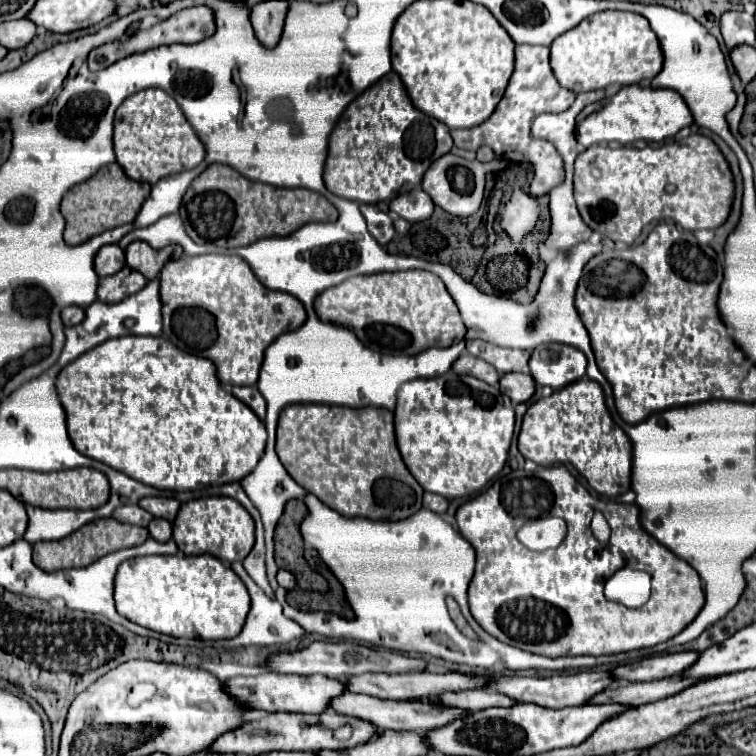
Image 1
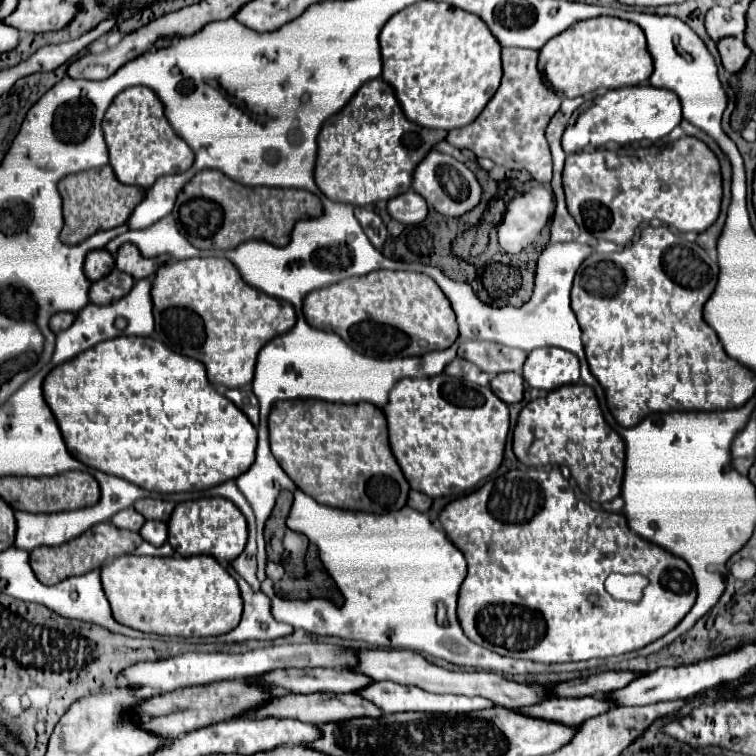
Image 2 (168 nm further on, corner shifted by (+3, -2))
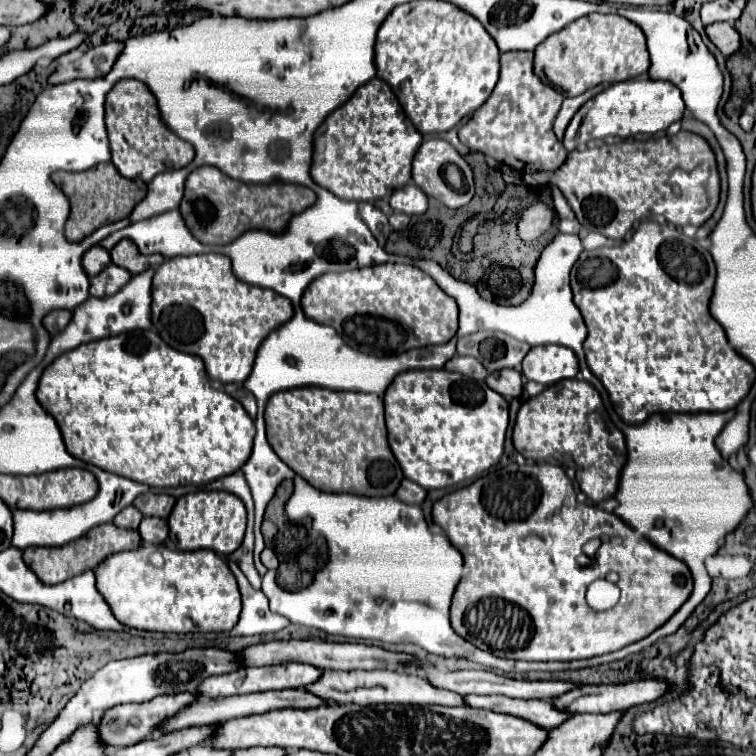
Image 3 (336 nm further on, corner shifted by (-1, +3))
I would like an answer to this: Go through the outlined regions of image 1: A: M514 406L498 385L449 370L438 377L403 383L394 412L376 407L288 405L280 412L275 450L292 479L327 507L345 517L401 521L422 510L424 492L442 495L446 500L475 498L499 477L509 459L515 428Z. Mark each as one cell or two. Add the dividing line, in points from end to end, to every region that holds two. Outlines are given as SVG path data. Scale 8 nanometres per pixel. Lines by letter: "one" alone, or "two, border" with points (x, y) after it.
A: two, border (393, 412), (394, 440), (399, 455), (409, 473), (424, 491)

